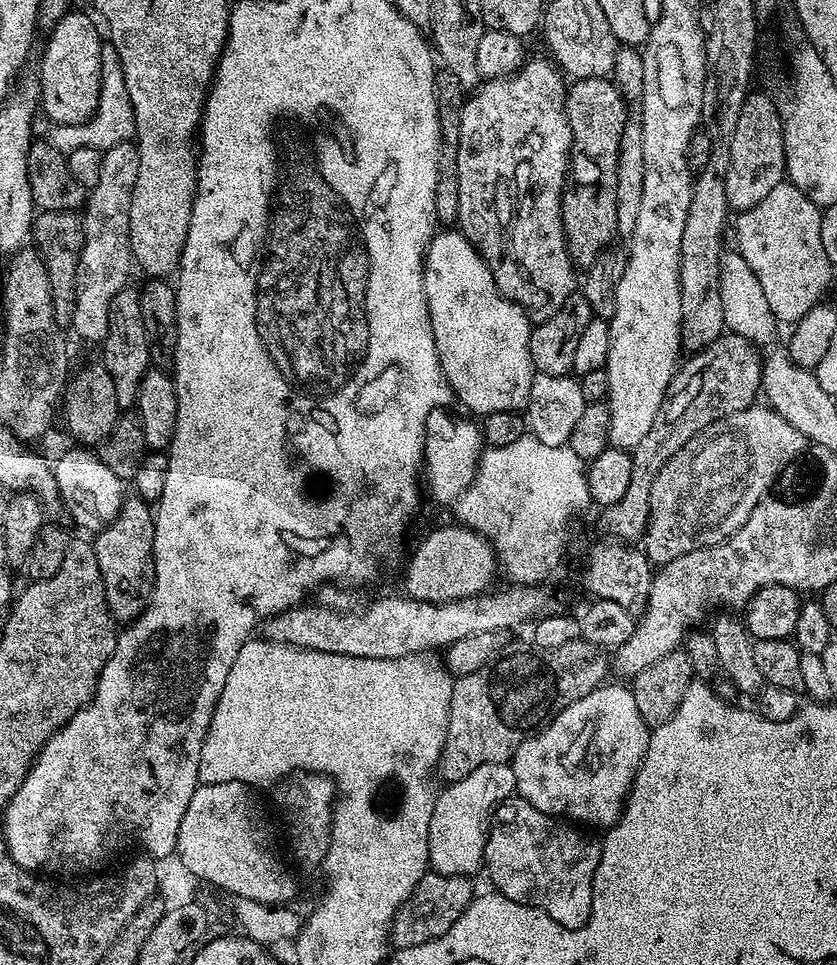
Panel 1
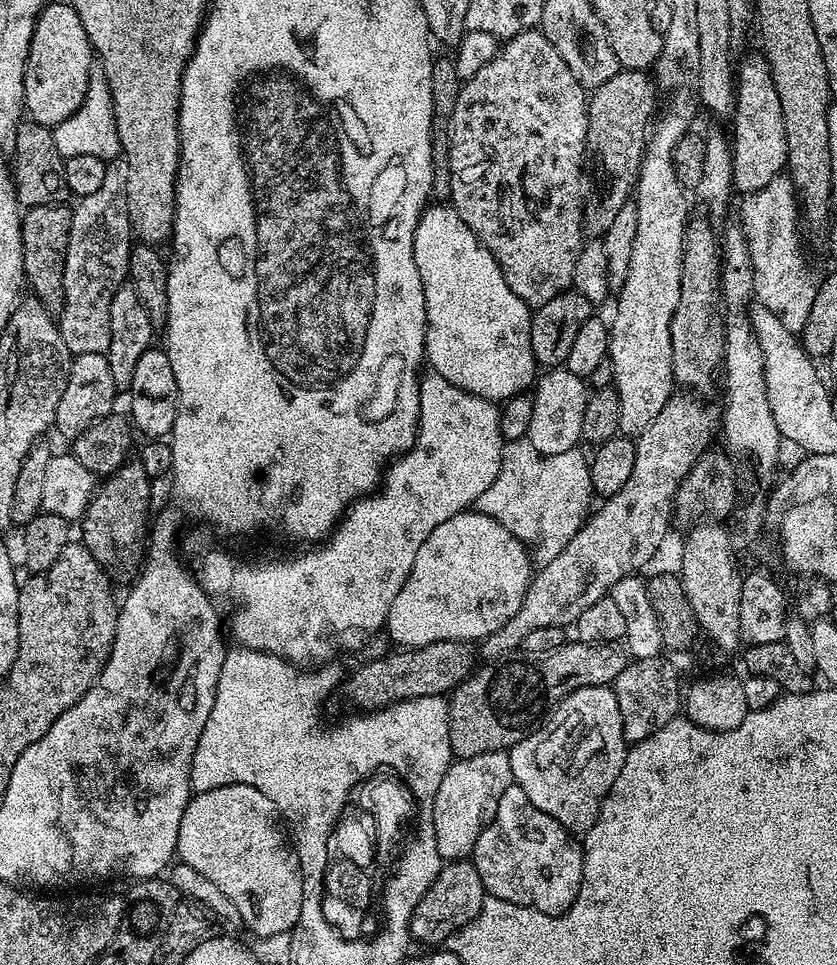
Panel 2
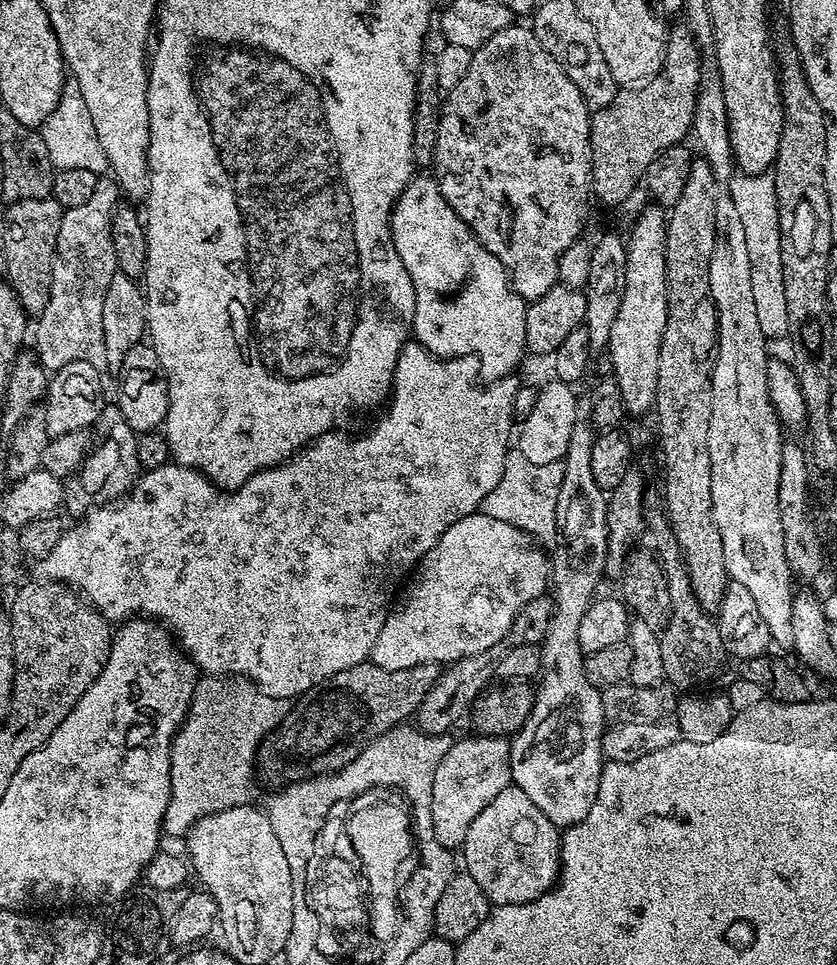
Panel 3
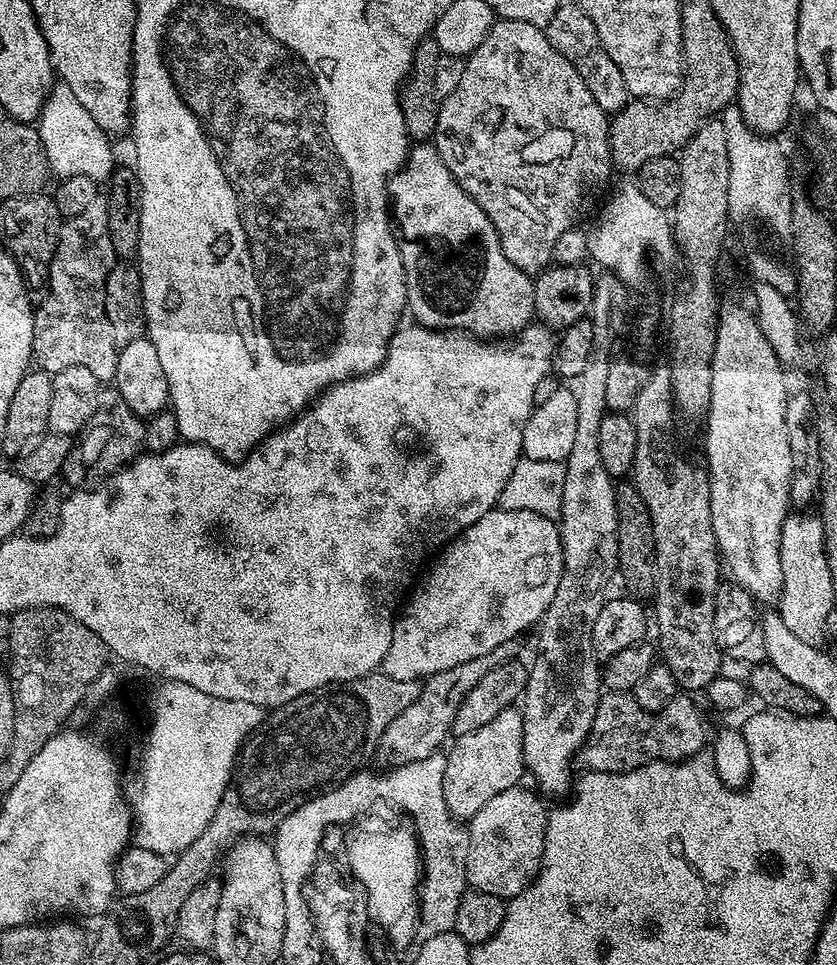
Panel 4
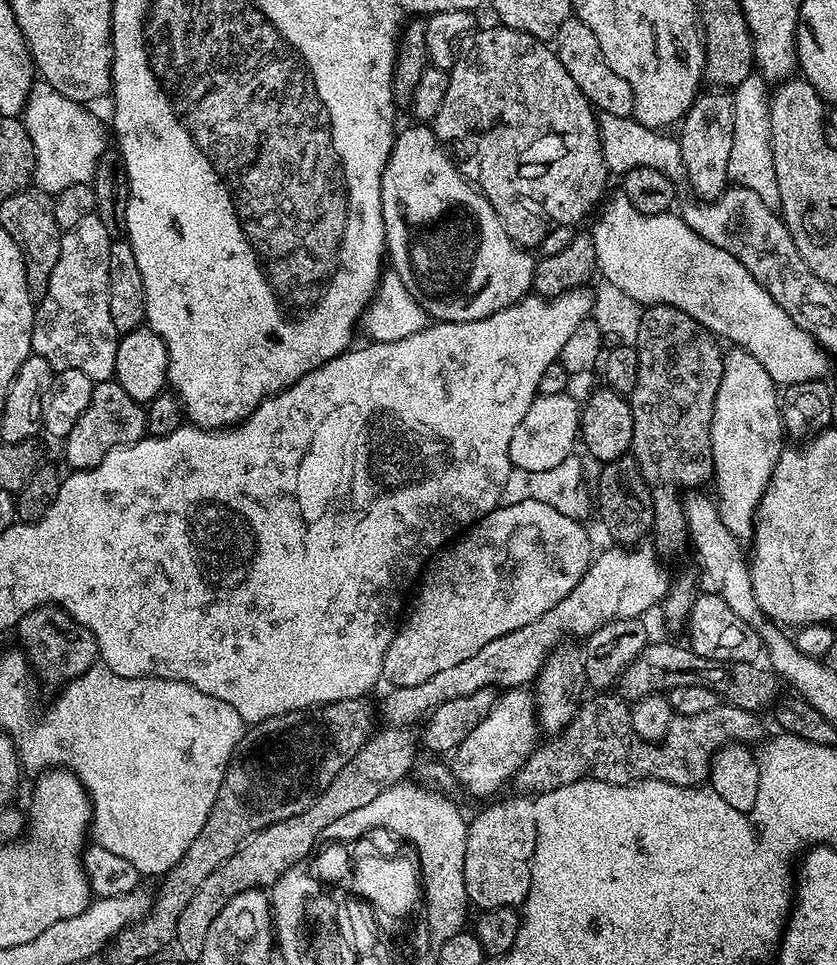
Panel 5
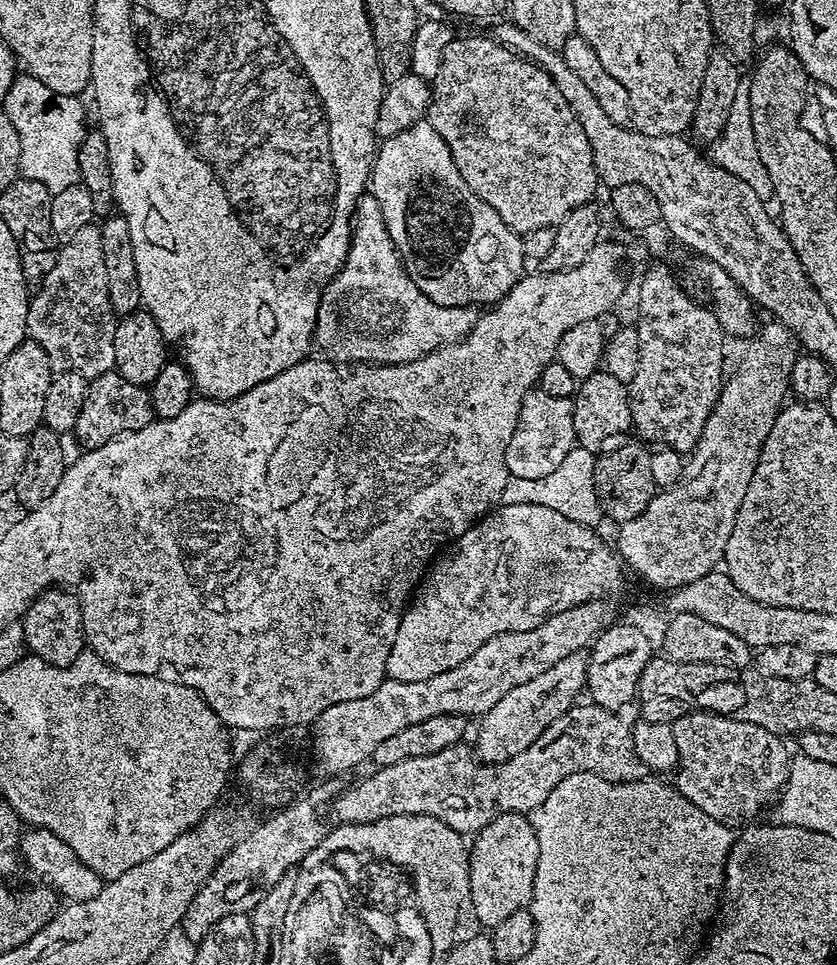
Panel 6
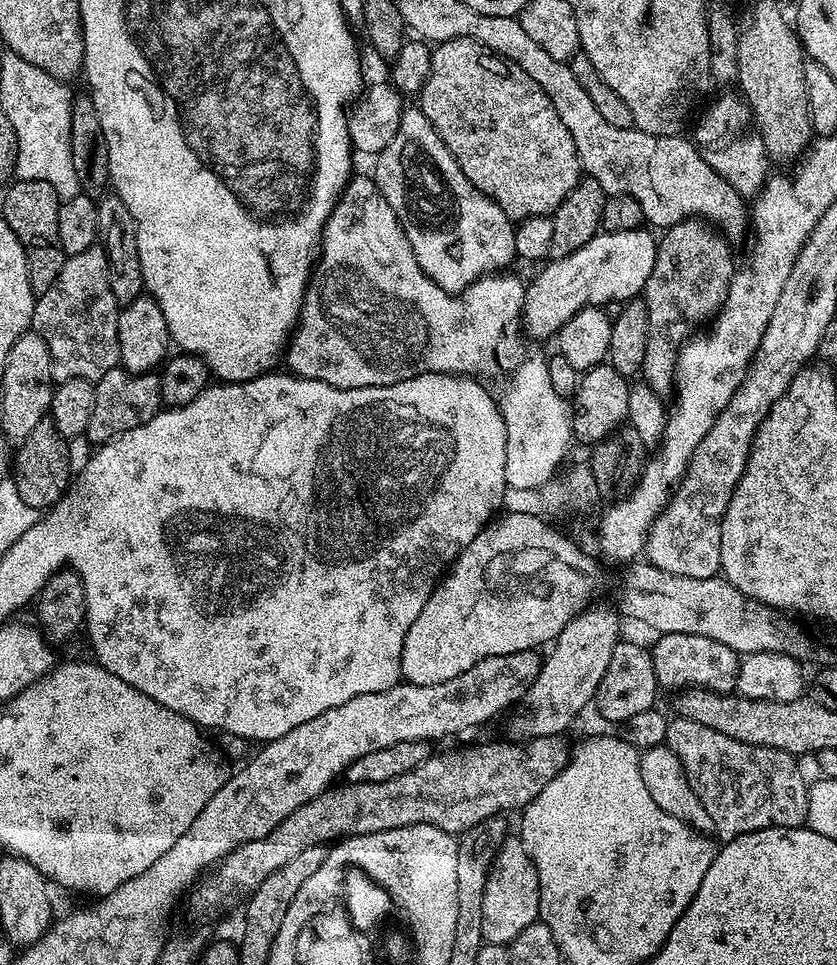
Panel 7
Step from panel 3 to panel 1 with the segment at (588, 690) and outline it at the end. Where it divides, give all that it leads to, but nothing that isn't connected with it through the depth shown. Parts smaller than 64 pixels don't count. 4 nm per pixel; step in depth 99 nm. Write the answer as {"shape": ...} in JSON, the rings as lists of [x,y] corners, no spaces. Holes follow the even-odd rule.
{"shape":[[[608,687],[596,688],[586,694],[586,698],[578,698],[578,702],[566,706],[566,710],[553,716],[539,731],[522,741],[510,761],[516,792],[530,802],[530,806],[568,822],[597,824],[600,830],[611,828],[620,819],[632,791],[632,782],[648,749],[650,735],[650,725],[641,720],[638,710],[631,704],[631,691],[627,687]]]}

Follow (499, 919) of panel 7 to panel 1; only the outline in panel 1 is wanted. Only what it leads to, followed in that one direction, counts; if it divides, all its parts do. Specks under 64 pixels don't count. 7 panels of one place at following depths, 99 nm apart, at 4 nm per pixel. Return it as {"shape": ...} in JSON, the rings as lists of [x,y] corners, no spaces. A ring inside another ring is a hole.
{"shape":[[[518,794],[507,796],[492,813],[484,847],[484,868],[492,879],[491,887],[507,901],[539,908],[551,923],[565,930],[581,928],[588,923],[592,909],[592,883],[600,861],[600,844],[579,830],[530,806]]]}

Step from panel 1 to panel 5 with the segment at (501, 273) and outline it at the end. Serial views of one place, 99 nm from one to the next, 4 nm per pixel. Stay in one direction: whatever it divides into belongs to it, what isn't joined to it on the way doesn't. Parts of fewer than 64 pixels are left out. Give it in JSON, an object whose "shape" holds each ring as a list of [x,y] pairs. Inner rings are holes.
{"shape":[[[503,26],[495,27],[488,28],[485,32],[477,31],[471,37],[471,40],[473,40],[472,45],[468,48],[468,53],[465,56],[463,53],[452,65],[448,72],[446,98],[442,98],[442,106],[438,110],[434,121],[434,131],[441,145],[446,146],[456,167],[459,168],[468,183],[475,186],[490,202],[490,206],[498,214],[506,234],[517,246],[525,250],[532,250],[539,246],[542,238],[546,238],[548,231],[555,228],[556,225],[576,226],[576,223],[591,210],[592,204],[597,203],[596,205],[599,205],[605,195],[604,187],[608,184],[610,173],[600,145],[600,125],[597,113],[582,94],[582,90],[578,90],[574,78],[570,78],[570,74],[566,74],[566,66],[562,66],[562,62],[557,58],[555,51],[545,41],[534,38],[522,30],[514,30]]]}

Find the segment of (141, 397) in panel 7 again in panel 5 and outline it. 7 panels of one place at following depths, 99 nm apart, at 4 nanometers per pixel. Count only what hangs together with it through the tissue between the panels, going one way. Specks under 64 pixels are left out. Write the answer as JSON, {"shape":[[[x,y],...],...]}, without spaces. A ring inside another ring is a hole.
{"shape":[[[115,378],[97,380],[92,386],[90,406],[86,406],[82,418],[74,422],[74,430],[70,430],[70,434],[62,440],[69,469],[83,470],[98,466],[98,462],[102,462],[110,450],[121,448],[124,444],[137,444],[145,439],[147,430],[144,408],[134,398],[130,398],[126,390],[122,390],[120,383]]]}

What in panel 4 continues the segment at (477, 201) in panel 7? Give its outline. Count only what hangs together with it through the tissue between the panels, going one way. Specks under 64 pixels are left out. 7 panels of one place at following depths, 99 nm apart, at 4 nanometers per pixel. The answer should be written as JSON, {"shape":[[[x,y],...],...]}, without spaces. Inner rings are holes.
{"shape":[[[417,143],[409,151],[404,165],[388,181],[388,202],[406,278],[406,308],[419,327],[463,330],[477,338],[512,338],[533,323],[533,277],[506,258],[490,218],[486,218],[482,206],[458,186],[454,174],[450,174],[446,162],[442,162],[431,143]]]}

